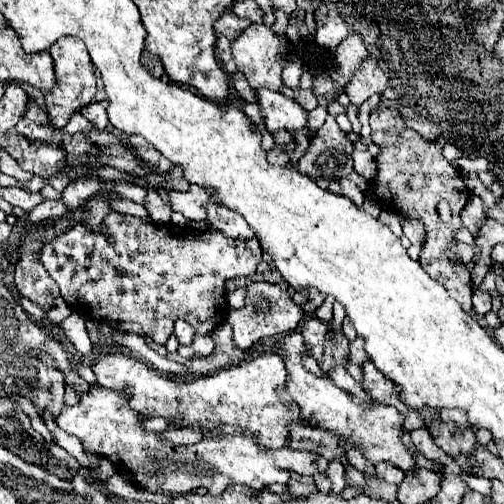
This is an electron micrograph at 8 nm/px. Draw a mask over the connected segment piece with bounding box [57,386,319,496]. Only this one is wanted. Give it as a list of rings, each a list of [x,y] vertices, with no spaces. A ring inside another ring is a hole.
[[[91,386],[89,394],[83,396],[77,406],[65,406],[65,412],[61,412],[57,418],[57,426],[67,434],[77,436],[87,452],[111,460],[115,472],[127,476],[137,488],[149,492],[187,494],[203,486],[217,496],[225,490],[225,486],[231,484],[243,484],[253,490],[261,490],[271,484],[287,484],[289,470],[301,476],[317,474],[319,452],[295,450],[289,446],[271,450],[259,444],[251,434],[243,436],[238,429],[229,425],[218,427],[223,438],[203,438],[191,446],[175,446],[159,440],[155,432],[147,432],[141,426],[139,414],[129,408],[127,398],[121,392],[99,386]]]

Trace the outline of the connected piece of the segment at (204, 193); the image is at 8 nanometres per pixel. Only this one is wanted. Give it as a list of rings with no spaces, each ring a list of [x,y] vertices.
[[[191,186],[187,192],[169,192],[171,208],[187,220],[207,220],[207,204],[213,202],[213,192],[201,186]]]

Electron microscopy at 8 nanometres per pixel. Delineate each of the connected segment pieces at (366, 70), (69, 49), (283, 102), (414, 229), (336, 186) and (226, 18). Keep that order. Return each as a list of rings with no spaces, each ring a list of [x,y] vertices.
[[[367,54],[363,58],[359,70],[355,70],[353,78],[347,84],[347,96],[353,104],[363,104],[369,96],[377,92],[385,92],[389,88],[389,72],[381,66],[381,60],[375,54]]]
[[[73,36],[59,38],[49,48],[49,54],[53,56],[53,62],[55,62],[57,88],[53,92],[49,92],[49,96],[45,96],[45,102],[47,102],[47,110],[49,110],[49,116],[51,116],[53,128],[63,128],[69,122],[73,112],[85,108],[95,98],[93,64],[91,64],[91,58],[89,58],[89,52],[87,52],[85,44],[81,40],[77,40],[77,38],[73,38]]]
[[[267,88],[257,90],[261,114],[265,114],[265,126],[269,132],[303,130],[309,122],[309,112],[295,100],[283,96],[281,92],[269,92]]]
[[[401,216],[401,226],[403,226],[403,232],[411,240],[413,246],[423,246],[425,244],[425,228],[423,228],[421,220]]]
[[[349,178],[333,180],[333,182],[329,184],[329,190],[331,190],[331,192],[337,192],[337,194],[343,194],[343,196],[349,196],[349,200],[353,200],[353,204],[357,204],[357,206],[361,206],[363,200],[365,200],[365,196],[363,196],[363,192],[359,190],[359,186],[357,186],[355,182],[351,182]]]
[[[227,12],[223,14],[217,22],[215,22],[215,30],[223,36],[227,36],[229,40],[235,40],[247,26],[251,26],[249,20],[245,18],[237,18],[233,12]]]

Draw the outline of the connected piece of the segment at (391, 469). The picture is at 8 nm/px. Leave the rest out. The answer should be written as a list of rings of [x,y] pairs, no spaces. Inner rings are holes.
[[[379,462],[377,464],[377,476],[381,478],[381,480],[385,480],[385,482],[389,482],[389,484],[401,484],[403,482],[403,478],[405,478],[405,474],[401,472],[401,468],[397,468],[397,466],[393,466],[393,464],[389,464],[389,462]]]

